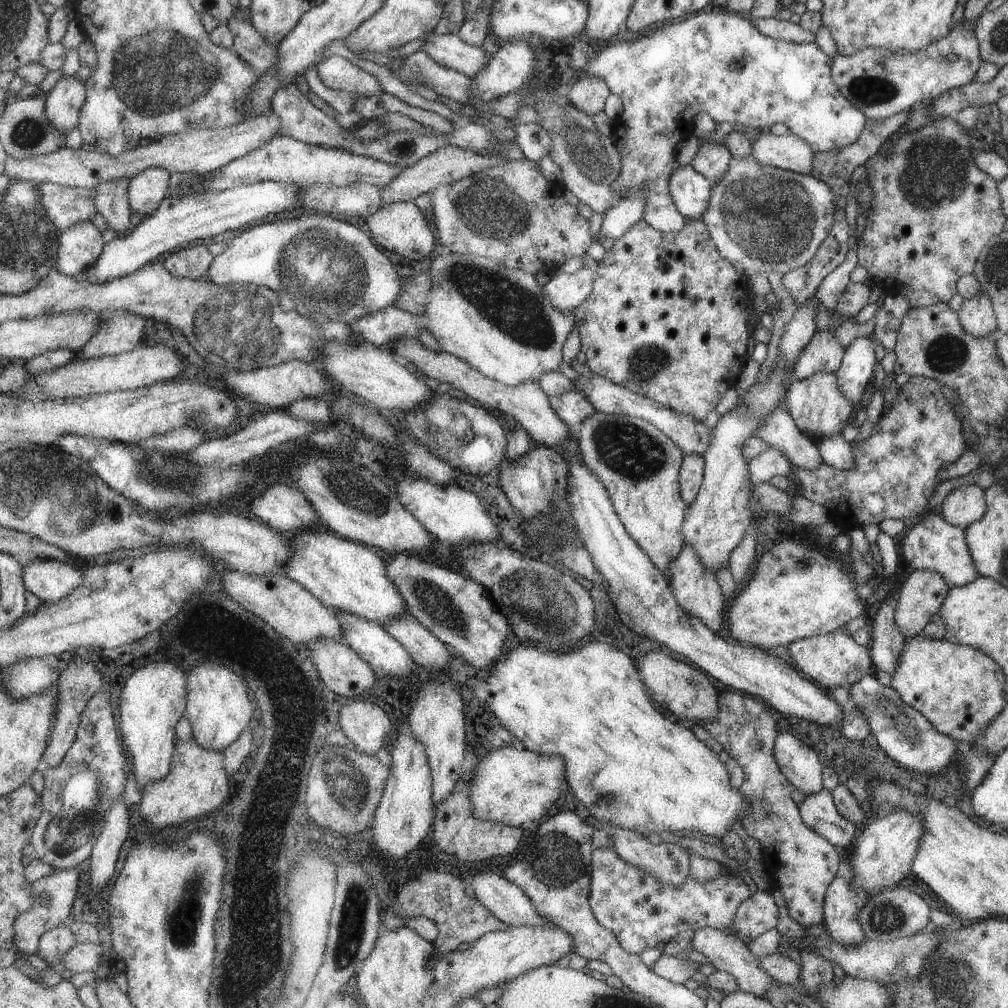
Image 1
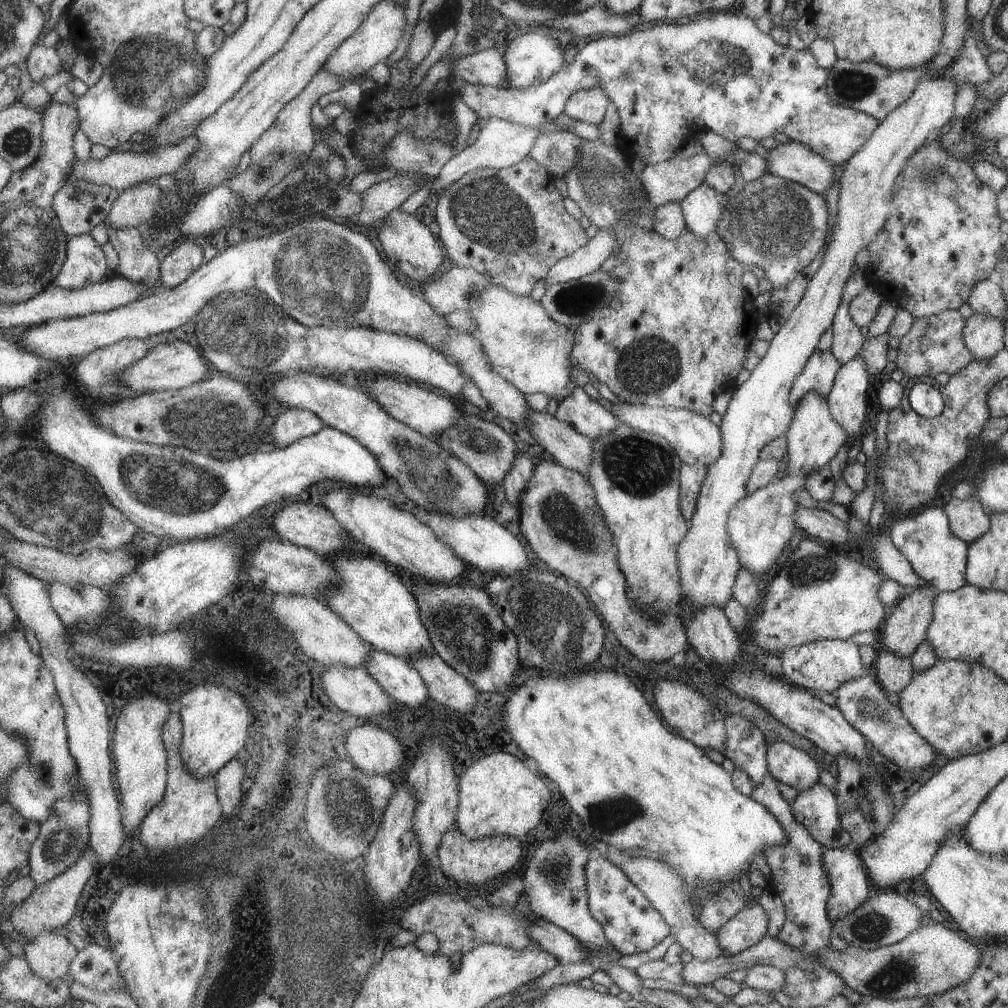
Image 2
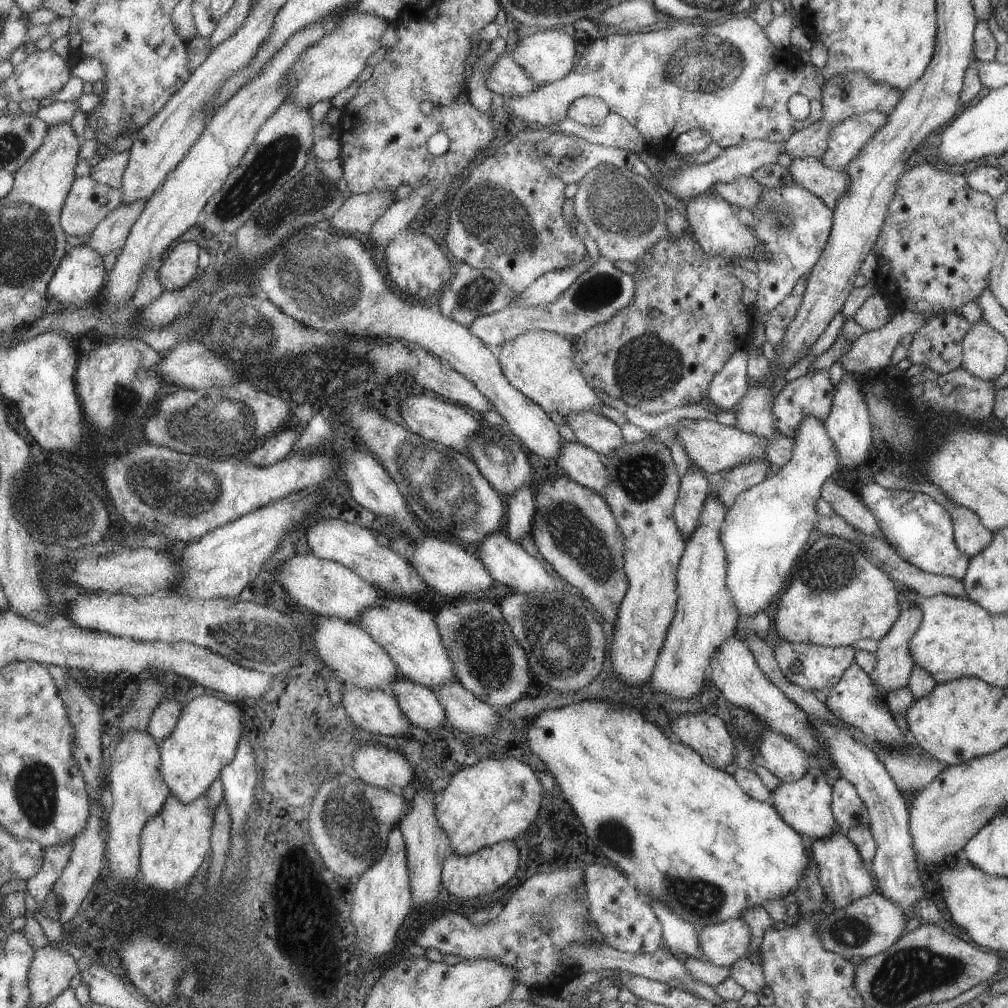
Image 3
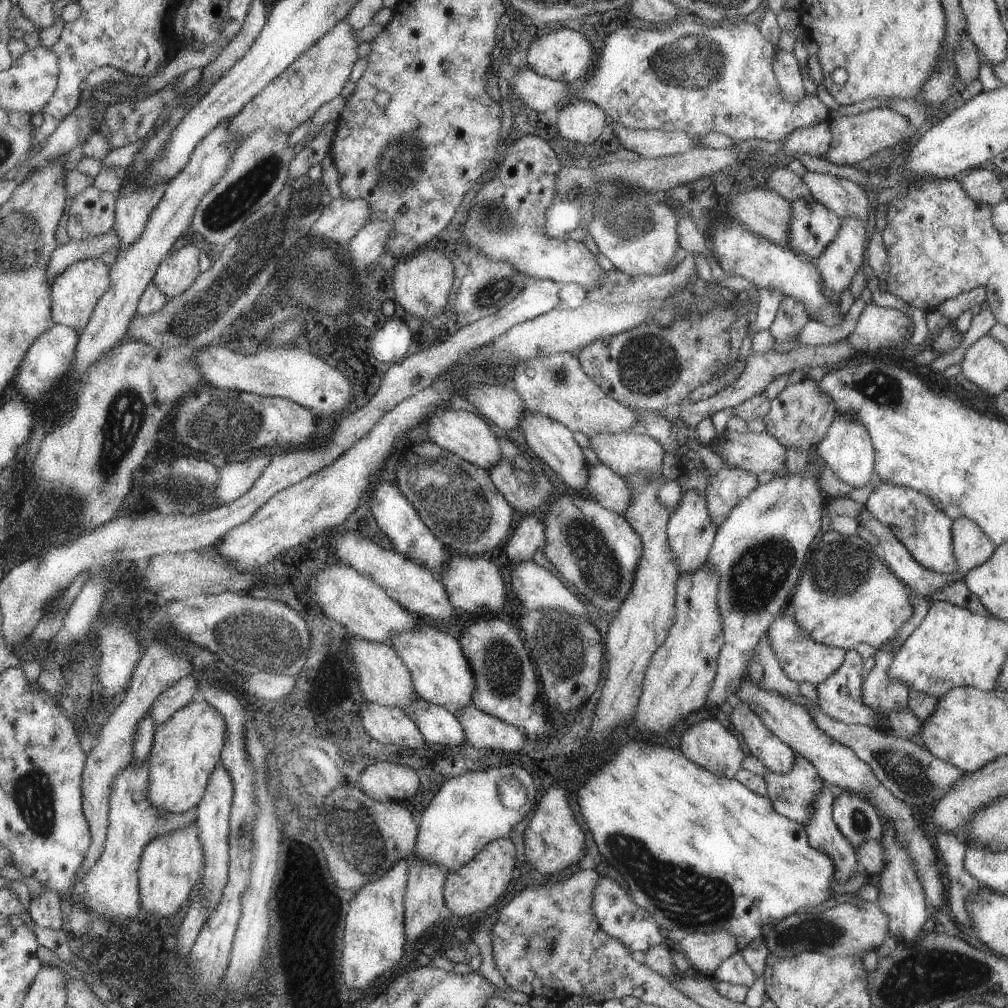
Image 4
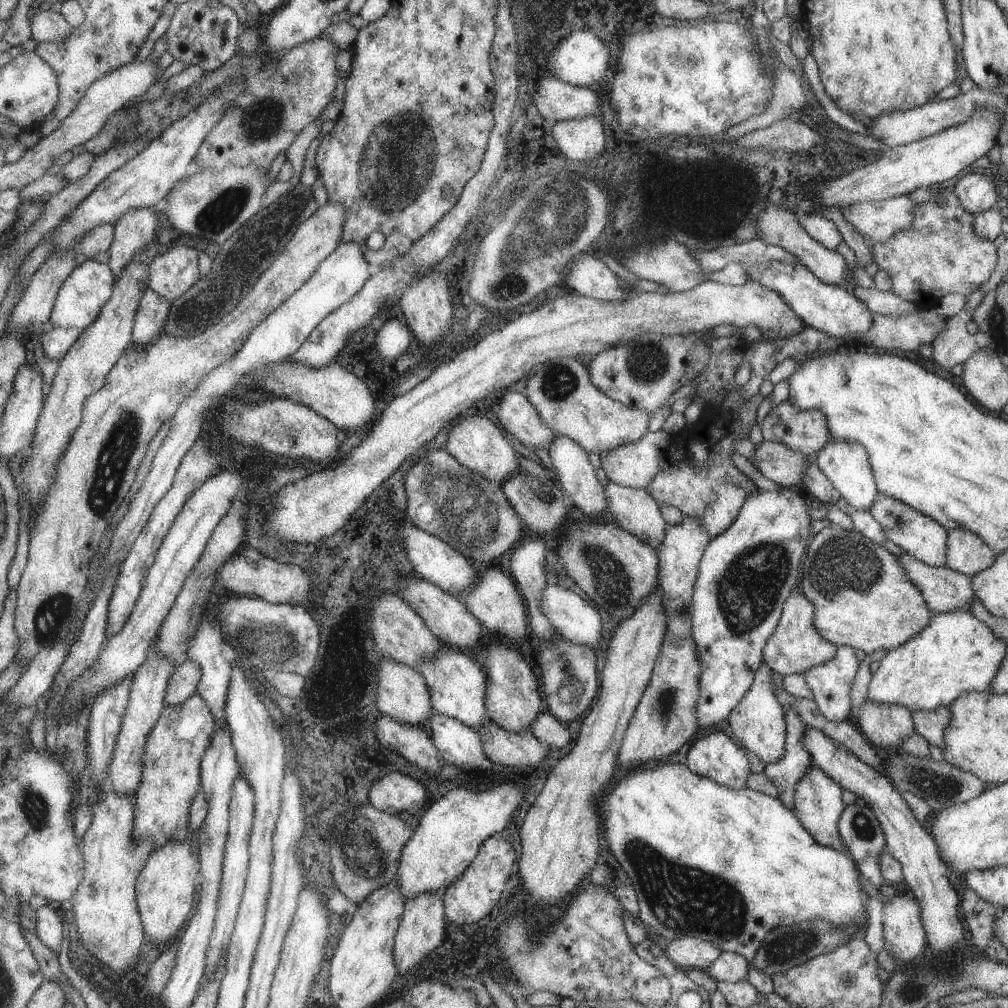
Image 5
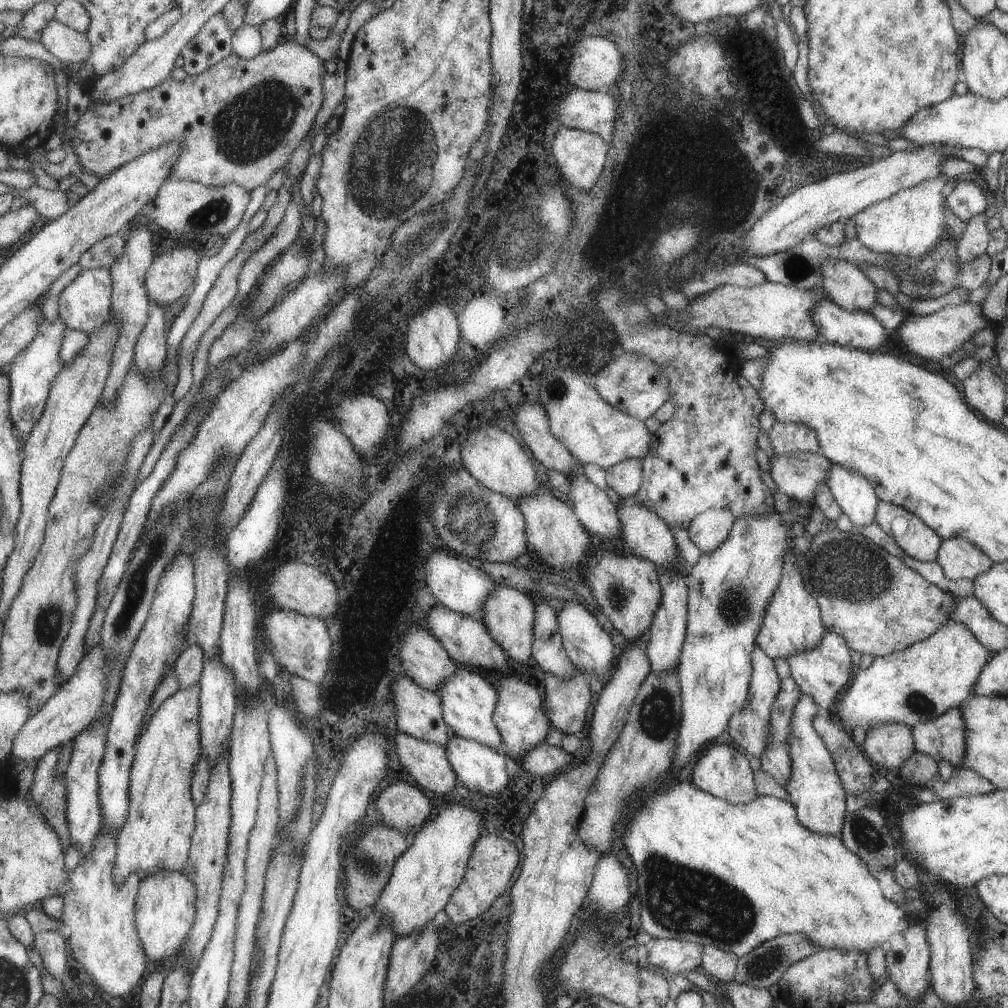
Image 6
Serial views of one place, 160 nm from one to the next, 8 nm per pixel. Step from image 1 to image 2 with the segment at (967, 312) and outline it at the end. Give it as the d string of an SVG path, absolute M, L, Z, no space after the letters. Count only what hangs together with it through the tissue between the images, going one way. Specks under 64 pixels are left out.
M972 312L965 320L961 337L973 358L990 359L1005 346L1005 326L998 318Z

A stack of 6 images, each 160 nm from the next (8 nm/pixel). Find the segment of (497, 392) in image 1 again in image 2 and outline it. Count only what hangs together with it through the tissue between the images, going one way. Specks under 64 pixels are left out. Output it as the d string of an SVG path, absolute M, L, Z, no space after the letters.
M530 408L529 410L530 435L541 446L542 450L546 453L546 457L558 465L562 465L563 468L586 476L587 469L590 468L590 460L593 458L591 440L582 435L572 425L557 420L553 415L547 413L545 409L540 412Z

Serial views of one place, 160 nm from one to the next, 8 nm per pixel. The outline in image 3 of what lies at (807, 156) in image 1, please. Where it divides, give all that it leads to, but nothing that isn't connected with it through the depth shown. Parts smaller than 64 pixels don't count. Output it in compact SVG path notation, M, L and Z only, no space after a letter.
M811 157L793 159L787 170L791 182L814 193L832 210L841 195L845 195L850 180L845 172L827 167L820 159Z

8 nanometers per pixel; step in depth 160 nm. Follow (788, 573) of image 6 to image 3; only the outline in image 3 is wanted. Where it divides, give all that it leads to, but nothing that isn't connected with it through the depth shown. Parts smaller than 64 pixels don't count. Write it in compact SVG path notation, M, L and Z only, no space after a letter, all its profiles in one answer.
M781 640L774 650L774 659L779 665L784 677L794 685L805 690L829 690L845 674L846 668L853 663L853 648L851 645L812 645L807 643L791 643Z

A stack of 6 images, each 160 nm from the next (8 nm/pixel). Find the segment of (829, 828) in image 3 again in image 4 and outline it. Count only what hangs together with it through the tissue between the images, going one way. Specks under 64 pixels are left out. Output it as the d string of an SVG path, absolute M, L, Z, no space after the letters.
M798 757L787 774L768 771L763 777L774 811L805 826L814 811L814 798L825 786L814 765Z

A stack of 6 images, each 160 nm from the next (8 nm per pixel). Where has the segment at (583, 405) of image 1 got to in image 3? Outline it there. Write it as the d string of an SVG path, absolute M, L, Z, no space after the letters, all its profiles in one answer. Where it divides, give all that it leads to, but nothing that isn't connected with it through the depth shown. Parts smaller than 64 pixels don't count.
M586 410L564 416L564 419L576 440L601 457L617 451L625 443L620 427L599 412Z

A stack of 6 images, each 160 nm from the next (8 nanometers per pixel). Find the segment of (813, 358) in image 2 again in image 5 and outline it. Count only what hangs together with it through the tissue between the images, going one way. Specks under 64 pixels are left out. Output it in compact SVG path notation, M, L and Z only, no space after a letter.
M787 399L779 404L771 406L760 426L763 441L783 443L802 455L814 457L816 452L821 450L829 442L830 431L826 423L826 416L817 409L798 409Z

